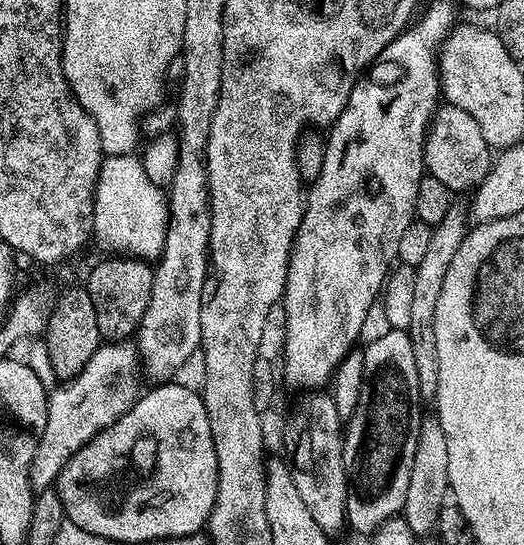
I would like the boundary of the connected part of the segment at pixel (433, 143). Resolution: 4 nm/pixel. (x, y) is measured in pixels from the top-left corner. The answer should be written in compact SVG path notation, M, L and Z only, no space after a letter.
M448 103L436 107L423 141L423 166L426 175L437 178L437 182L445 182L452 193L459 194L466 188L474 189L477 182L488 175L492 160L493 152L487 147L481 134L481 126L477 126L477 122L473 122L473 118L465 114L465 110Z

